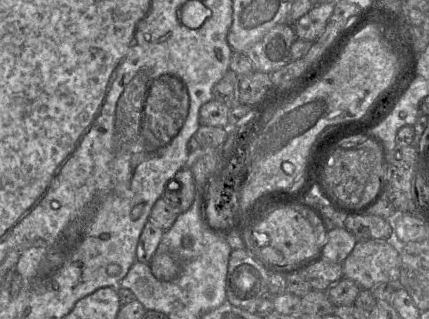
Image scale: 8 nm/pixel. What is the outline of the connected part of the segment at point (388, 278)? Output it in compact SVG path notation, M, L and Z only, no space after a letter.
M358 240L341 265L344 278L355 282L360 289L372 290L382 283L398 284L401 255L394 242Z

